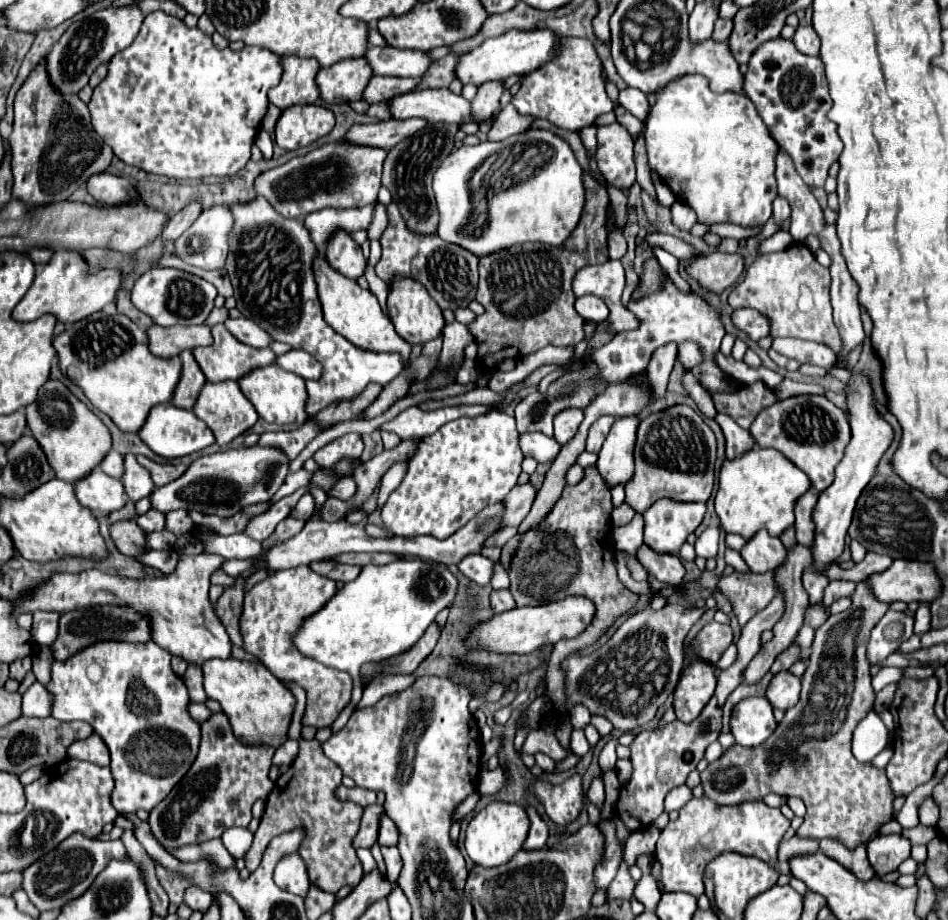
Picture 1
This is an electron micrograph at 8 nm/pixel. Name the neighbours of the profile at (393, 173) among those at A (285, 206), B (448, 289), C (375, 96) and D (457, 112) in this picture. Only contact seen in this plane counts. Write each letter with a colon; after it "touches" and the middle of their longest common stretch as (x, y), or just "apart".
A: touches (381, 169)
B: touches (407, 224)
C: apart
D: touches (445, 122)

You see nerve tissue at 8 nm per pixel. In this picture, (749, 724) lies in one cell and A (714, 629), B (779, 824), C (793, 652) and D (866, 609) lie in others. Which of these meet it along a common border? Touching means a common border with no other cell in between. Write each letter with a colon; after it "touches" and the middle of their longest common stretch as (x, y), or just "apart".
A: apart
B: apart
C: apart
D: touches (759, 744)

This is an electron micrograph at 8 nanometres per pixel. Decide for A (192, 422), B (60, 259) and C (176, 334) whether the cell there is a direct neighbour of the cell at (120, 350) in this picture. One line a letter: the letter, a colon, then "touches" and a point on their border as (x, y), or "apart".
A: touches (150, 411)
B: touches (85, 316)
C: touches (152, 352)

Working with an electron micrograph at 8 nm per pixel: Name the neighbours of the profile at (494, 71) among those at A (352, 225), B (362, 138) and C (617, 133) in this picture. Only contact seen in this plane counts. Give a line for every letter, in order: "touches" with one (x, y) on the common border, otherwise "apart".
A: apart
B: apart
C: apart

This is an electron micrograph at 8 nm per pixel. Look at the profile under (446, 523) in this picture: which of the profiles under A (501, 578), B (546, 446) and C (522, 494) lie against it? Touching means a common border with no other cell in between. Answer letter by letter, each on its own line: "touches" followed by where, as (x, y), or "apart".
A: apart
B: touches (520, 447)
C: touches (508, 492)

